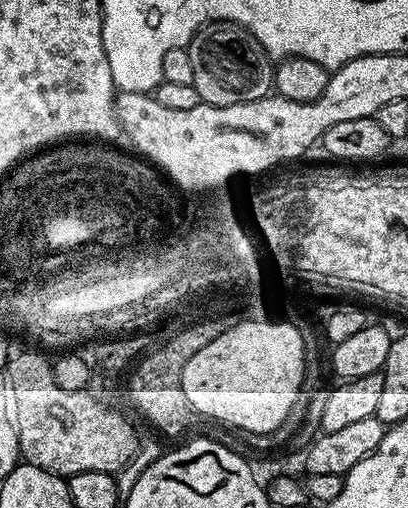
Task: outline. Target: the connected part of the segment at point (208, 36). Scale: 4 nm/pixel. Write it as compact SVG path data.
M212 21L192 36L186 47L194 70L194 88L206 105L230 107L234 103L250 103L273 92L274 61L268 52L241 25L229 21Z

